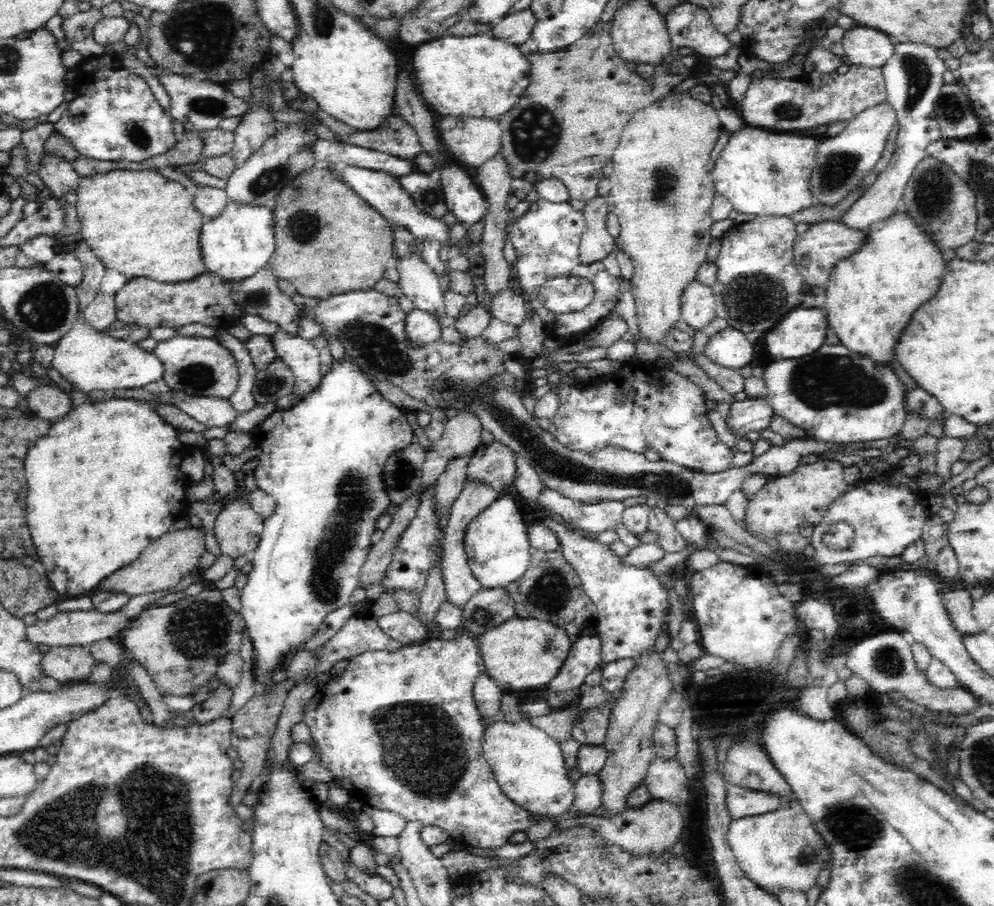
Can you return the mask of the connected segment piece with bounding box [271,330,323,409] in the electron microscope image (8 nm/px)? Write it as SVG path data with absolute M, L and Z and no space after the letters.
M282 330L271 335L271 338L277 356L290 366L295 376L293 392L282 396L276 403L277 409L286 409L303 400L319 386L323 376L320 373L320 349L311 340Z

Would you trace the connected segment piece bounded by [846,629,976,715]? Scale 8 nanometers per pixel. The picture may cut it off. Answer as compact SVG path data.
M885 630L884 634L876 634L859 642L850 648L846 654L846 667L854 675L864 678L870 689L877 693L886 693L890 690L902 692L908 700L926 706L937 712L953 711L953 714L970 714L975 711L975 696L966 688L938 687L929 682L927 674L916 668L916 660L910 649L911 640L908 635L898 630Z

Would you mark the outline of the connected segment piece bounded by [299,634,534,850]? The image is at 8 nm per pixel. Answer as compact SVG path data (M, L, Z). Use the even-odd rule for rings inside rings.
M469 634L456 635L452 640L427 639L421 643L404 644L398 650L374 650L358 654L349 658L347 667L342 676L333 675L323 684L315 698L310 698L302 706L304 724L310 728L310 741L314 752L318 754L318 763L332 773L332 778L339 782L351 796L351 800L361 802L364 807L374 807L380 810L394 812L406 822L420 820L424 826L440 826L446 830L449 837L464 846L478 846L478 848L500 848L510 842L510 836L516 832L525 831L532 826L532 814L529 810L512 802L502 787L498 784L489 762L482 756L481 740L486 728L485 717L478 710L477 702L473 697L474 680L480 674L480 649L478 642Z

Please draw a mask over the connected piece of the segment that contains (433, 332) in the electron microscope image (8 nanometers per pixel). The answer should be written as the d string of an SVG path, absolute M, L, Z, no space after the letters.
M414 307L407 312L406 334L409 334L409 342L414 346L422 346L426 342L434 342L440 339L443 329L441 318L435 312L420 310Z

